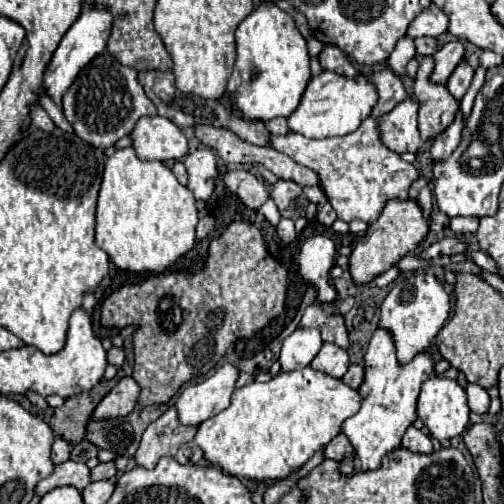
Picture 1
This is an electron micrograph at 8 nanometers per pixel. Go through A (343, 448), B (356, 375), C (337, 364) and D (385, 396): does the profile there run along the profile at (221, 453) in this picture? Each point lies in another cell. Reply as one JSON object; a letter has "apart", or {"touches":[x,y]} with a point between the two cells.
{"A":{"touches":[330,441]},"B":{"touches":[347,384]},"C":{"touches":[324,373]},"D":{"touches":[354,413]}}

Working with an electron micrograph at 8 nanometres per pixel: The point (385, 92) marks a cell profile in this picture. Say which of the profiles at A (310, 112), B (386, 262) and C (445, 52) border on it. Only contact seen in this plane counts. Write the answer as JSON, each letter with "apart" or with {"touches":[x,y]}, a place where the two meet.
{"A":{"touches":[353,130]},"B":{"touches":[384,207]},"C":"apart"}

